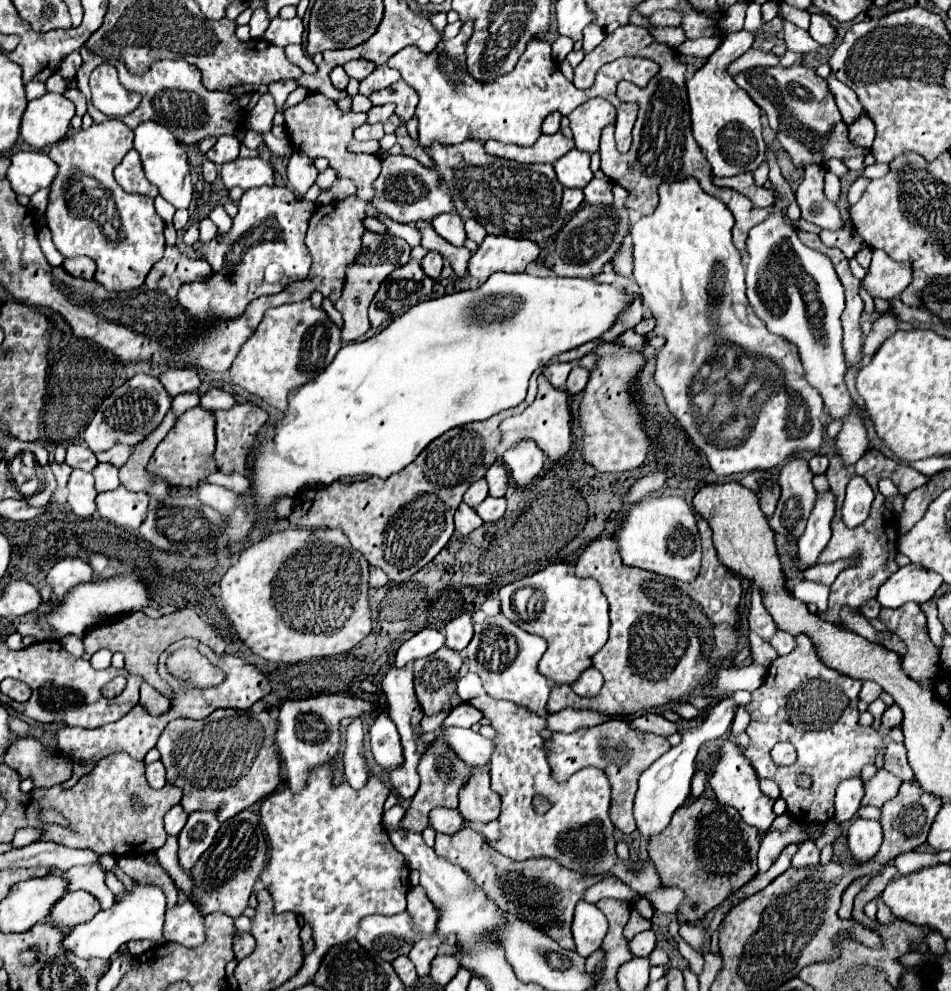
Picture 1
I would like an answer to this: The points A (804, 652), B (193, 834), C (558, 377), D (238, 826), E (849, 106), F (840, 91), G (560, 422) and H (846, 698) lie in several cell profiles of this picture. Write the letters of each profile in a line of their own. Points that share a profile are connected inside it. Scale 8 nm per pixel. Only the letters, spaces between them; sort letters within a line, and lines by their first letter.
A H
B
C
D
E F
G

